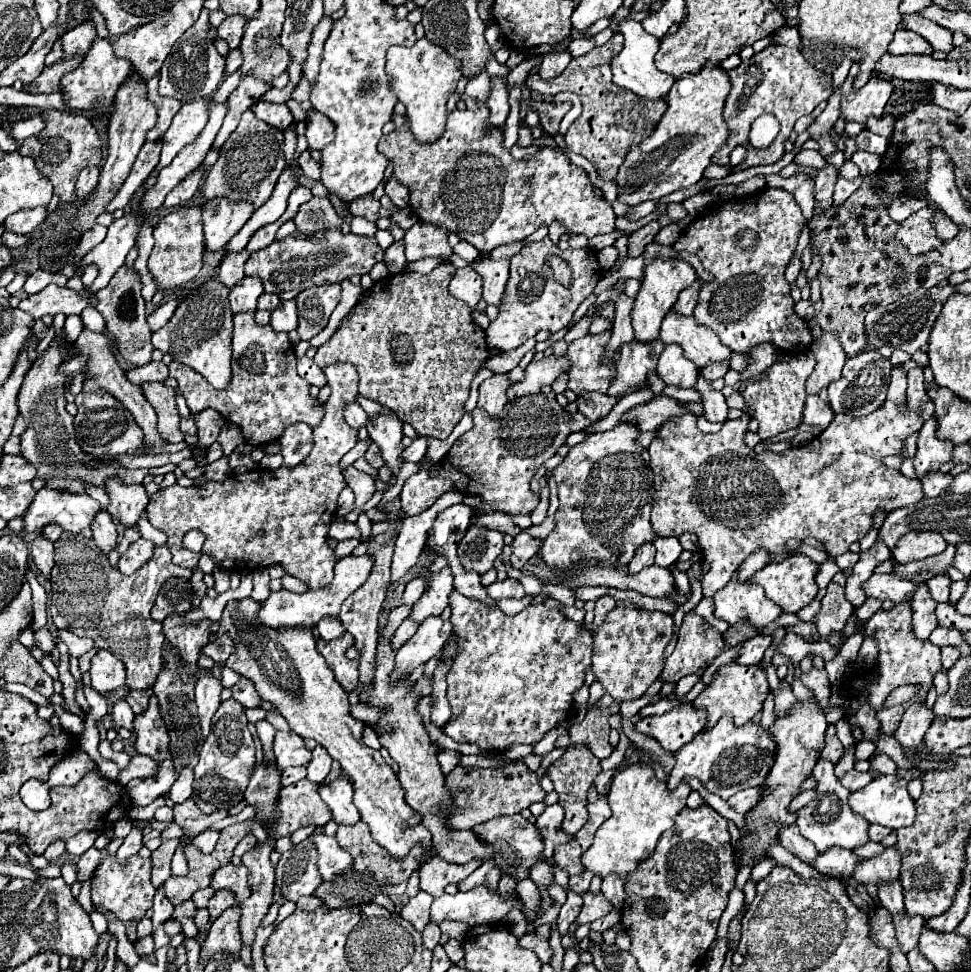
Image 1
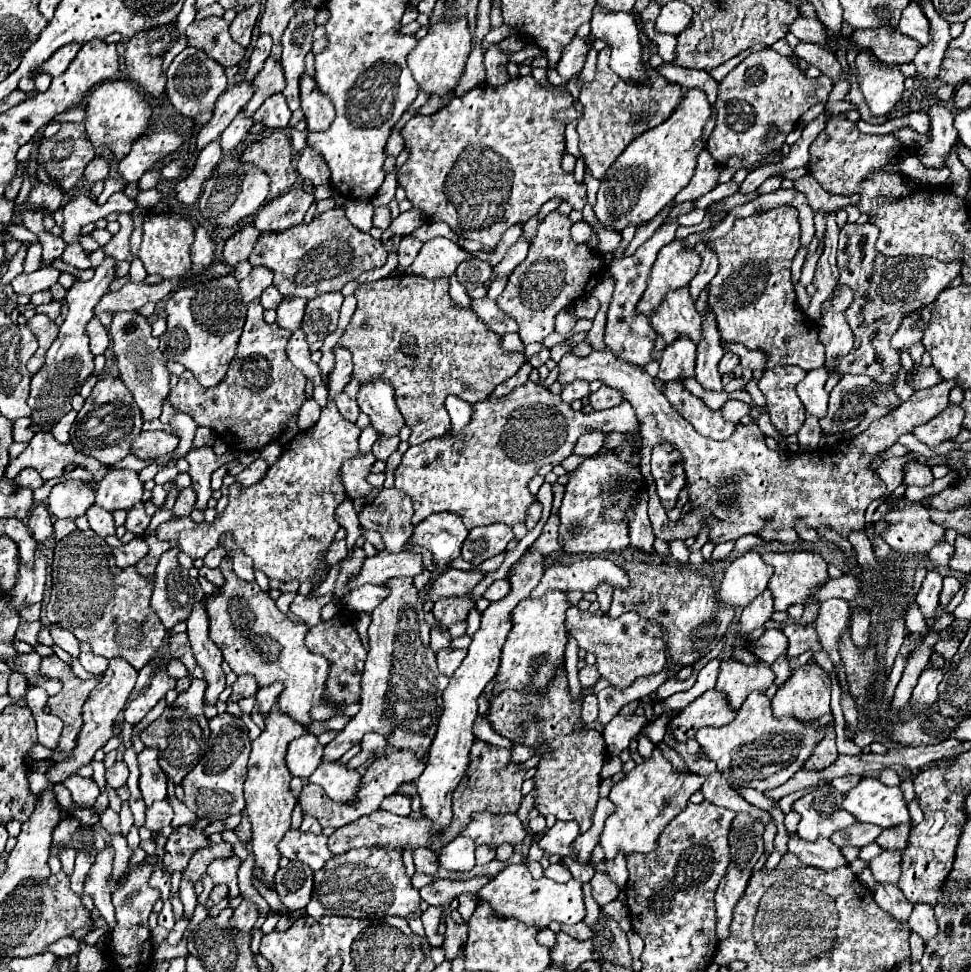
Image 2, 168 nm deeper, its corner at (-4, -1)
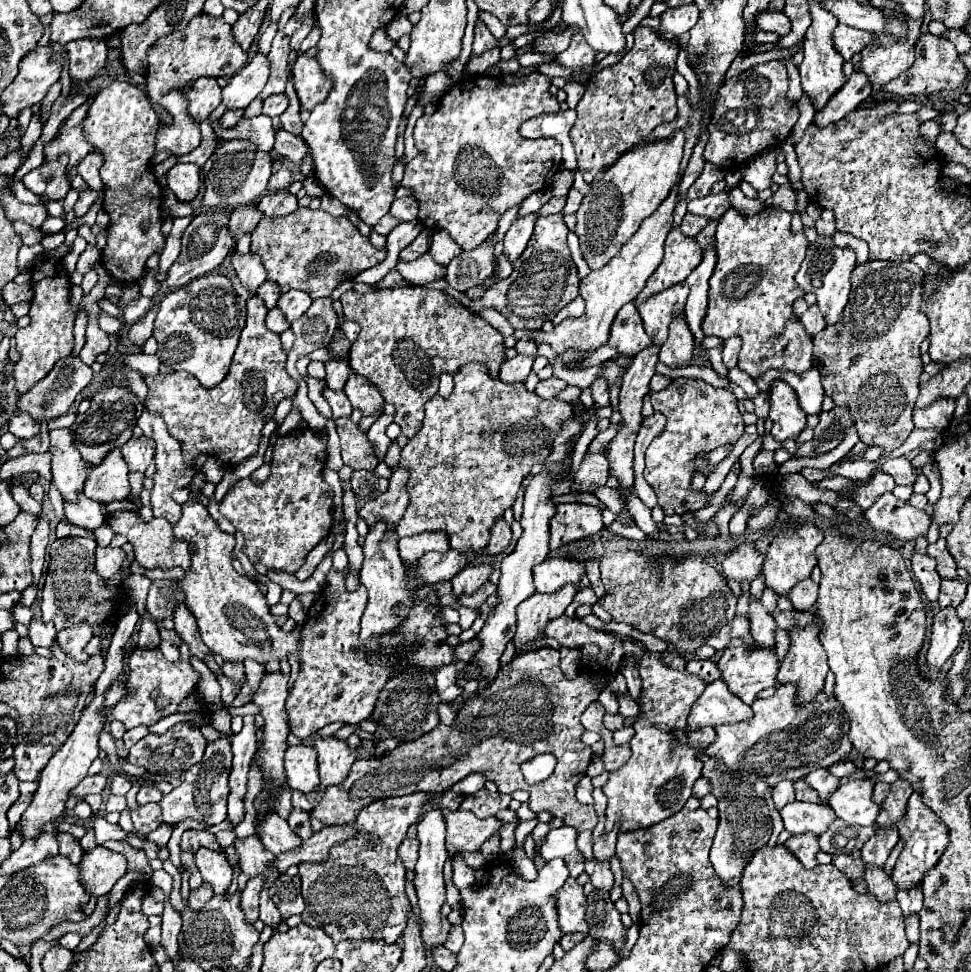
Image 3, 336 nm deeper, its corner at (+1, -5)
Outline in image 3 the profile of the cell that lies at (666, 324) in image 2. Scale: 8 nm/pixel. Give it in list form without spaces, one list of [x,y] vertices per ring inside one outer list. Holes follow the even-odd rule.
[[[683,281],[637,305],[641,319],[645,323],[645,331],[653,341],[657,341],[657,345],[661,345],[667,339],[669,321],[673,313],[679,313],[685,307],[687,295],[689,285]]]

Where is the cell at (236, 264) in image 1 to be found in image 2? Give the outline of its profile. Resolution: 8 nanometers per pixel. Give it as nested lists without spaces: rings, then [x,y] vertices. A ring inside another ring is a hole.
[[[246,225],[244,229],[240,229],[236,235],[232,235],[226,245],[224,245],[224,261],[230,265],[230,267],[238,267],[238,263],[242,261],[248,261],[254,245],[256,245],[256,239],[258,239],[258,231],[252,227],[252,225]]]

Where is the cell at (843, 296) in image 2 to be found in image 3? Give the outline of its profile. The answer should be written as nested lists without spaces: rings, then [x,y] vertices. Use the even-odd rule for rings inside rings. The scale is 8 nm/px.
[[[817,235],[815,243],[811,243],[807,249],[807,257],[801,263],[799,273],[795,275],[795,281],[799,283],[801,289],[811,289],[817,295],[817,307],[821,309],[829,325],[841,319],[841,313],[849,299],[849,289],[851,289],[849,275],[855,269],[855,265],[857,265],[857,257],[853,249],[837,247],[833,243],[833,235]]]

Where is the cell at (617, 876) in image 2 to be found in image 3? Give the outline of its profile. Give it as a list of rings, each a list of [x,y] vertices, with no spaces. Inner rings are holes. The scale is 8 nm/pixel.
[[[613,829],[613,831],[605,833],[605,835],[601,835],[601,839],[593,845],[593,855],[595,855],[595,859],[607,861],[607,859],[613,857],[613,853],[615,853],[615,843],[617,843],[617,833],[619,833],[619,829]]]

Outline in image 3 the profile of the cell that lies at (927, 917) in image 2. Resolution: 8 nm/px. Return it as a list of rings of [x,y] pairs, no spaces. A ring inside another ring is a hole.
[[[915,885],[911,889],[897,889],[897,903],[903,909],[903,915],[911,915],[911,913],[919,913],[921,905],[923,905],[923,893],[921,887]]]

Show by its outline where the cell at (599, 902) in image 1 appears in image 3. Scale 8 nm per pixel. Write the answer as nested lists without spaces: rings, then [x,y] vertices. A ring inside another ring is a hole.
[[[589,859],[589,861],[585,861],[585,873],[589,873],[593,887],[611,891],[611,887],[613,887],[613,873],[609,869],[609,861]]]

